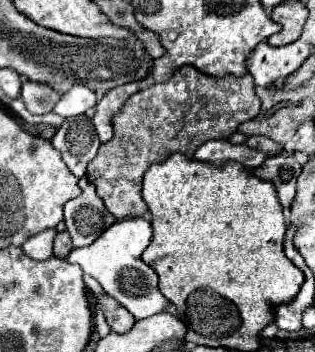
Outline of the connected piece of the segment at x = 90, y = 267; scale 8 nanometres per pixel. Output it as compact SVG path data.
M128 217L116 221L108 227L92 245L82 249L72 249L66 257L68 263L80 265L84 273L92 275L102 289L122 303L136 319L146 319L150 315L160 313L168 301L158 289L158 275L140 259L140 253L148 247L152 239L150 221L144 217Z

